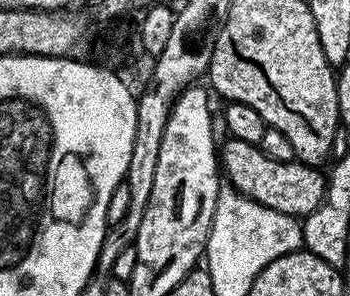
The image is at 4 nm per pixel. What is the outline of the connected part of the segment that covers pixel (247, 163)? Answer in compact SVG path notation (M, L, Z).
M226 138L220 144L220 168L228 179L229 187L236 189L242 196L260 202L260 206L268 206L268 210L280 210L280 214L288 214L295 218L304 218L320 206L326 196L326 176L315 165L304 164L297 159L288 162L276 162L276 158L268 158L261 147Z

